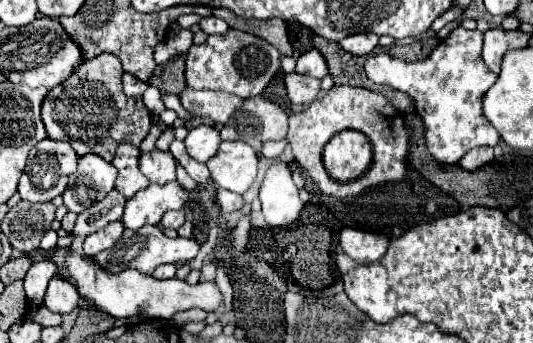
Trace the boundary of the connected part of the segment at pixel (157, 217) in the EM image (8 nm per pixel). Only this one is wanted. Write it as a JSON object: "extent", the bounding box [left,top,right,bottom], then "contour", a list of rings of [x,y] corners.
{"extent":[122,182,192,230],"contour":[[[168,182],[164,186],[150,184],[144,192],[138,192],[126,202],[122,222],[130,230],[138,230],[144,224],[156,226],[168,210],[182,210],[192,200],[190,190],[178,182]]]}

